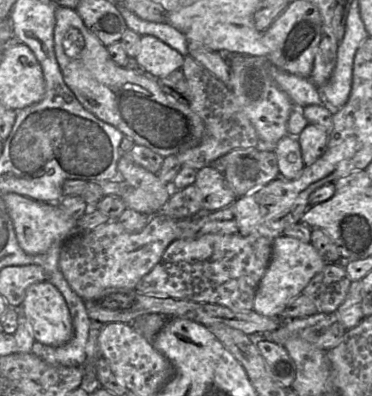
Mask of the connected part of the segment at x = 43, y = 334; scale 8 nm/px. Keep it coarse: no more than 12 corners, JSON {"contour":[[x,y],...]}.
{"contour":[[48,280],[30,285],[18,308],[36,342],[73,336],[67,303]]}

